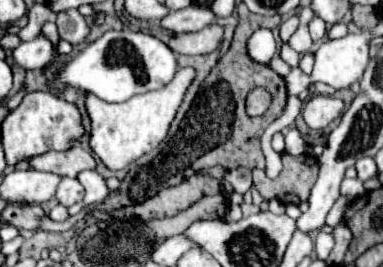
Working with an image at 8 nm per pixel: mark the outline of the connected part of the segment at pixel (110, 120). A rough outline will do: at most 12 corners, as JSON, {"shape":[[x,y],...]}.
{"shape":[[194,69],[124,103],[86,93],[90,149],[120,171],[168,133]]}

